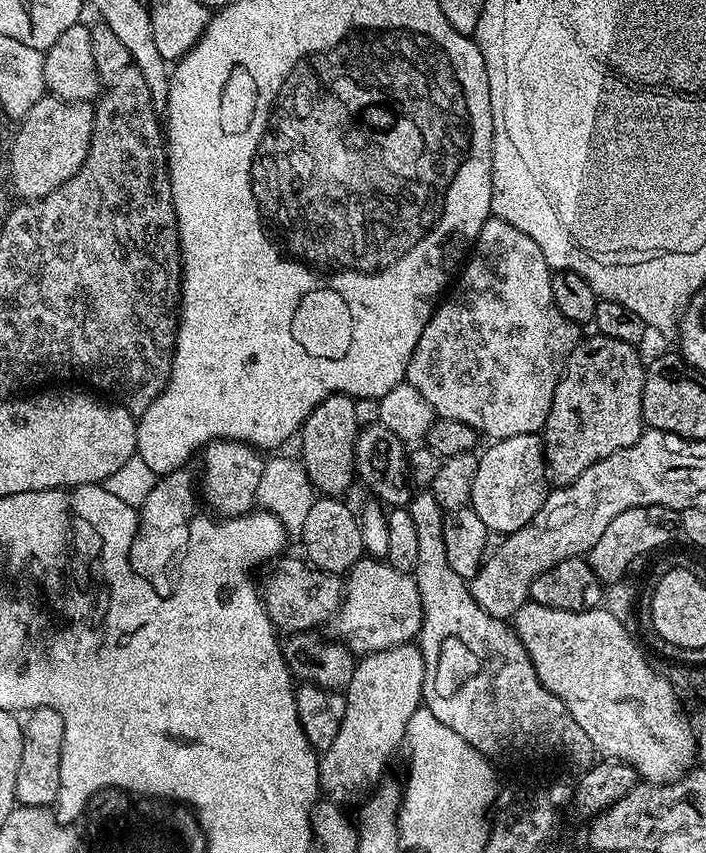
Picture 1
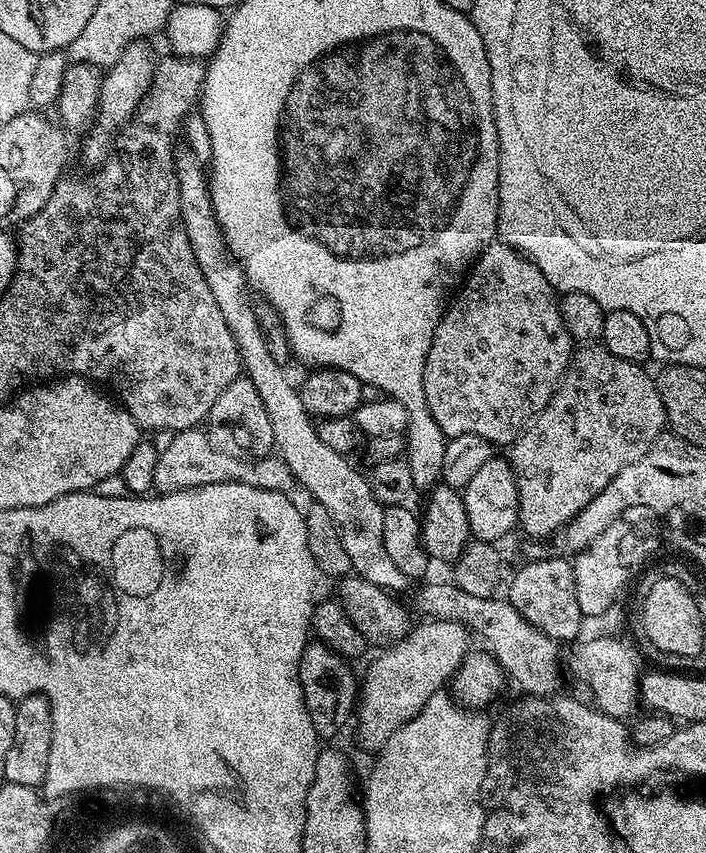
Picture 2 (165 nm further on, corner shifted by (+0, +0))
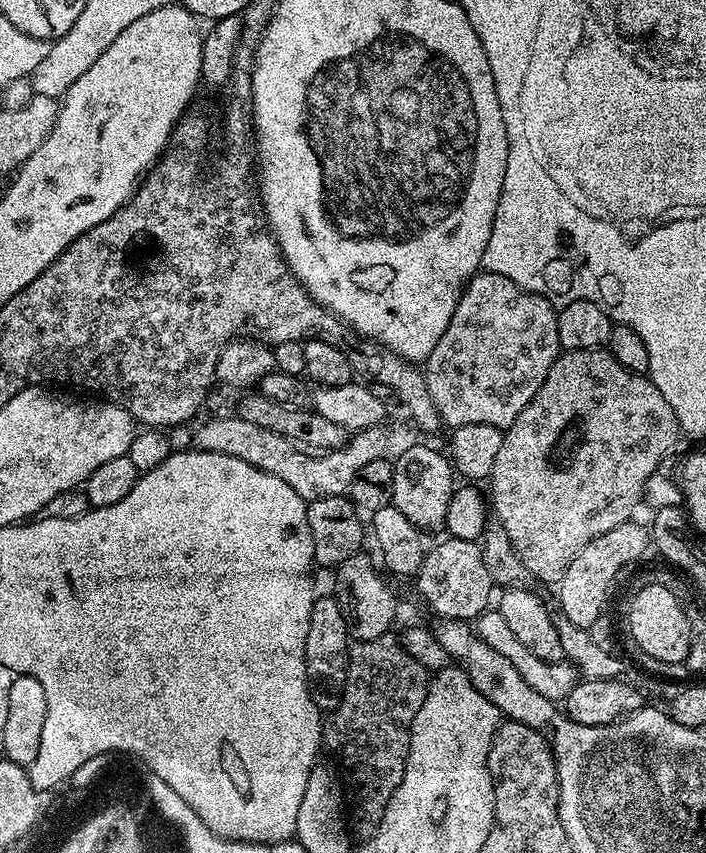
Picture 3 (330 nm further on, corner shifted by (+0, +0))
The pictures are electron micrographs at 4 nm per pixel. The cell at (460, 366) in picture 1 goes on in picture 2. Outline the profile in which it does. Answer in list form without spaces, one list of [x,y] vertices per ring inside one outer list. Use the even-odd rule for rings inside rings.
[[[493,242],[481,252],[479,258],[473,263],[467,273],[466,283],[455,293],[450,306],[444,310],[444,317],[438,322],[438,330],[434,330],[434,342],[430,342],[430,354],[426,354],[426,370],[422,374],[422,386],[426,390],[426,406],[430,406],[432,420],[438,422],[438,426],[442,426],[445,436],[449,438],[462,434],[478,434],[478,438],[486,438],[493,446],[499,446],[499,444],[511,446],[517,436],[552,400],[552,395],[556,393],[556,385],[564,377],[564,371],[568,369],[568,362],[573,355],[574,341],[562,322],[558,293],[555,288],[550,286],[550,282],[546,282],[546,274],[542,274],[542,270],[538,270],[538,266],[534,266],[532,260],[518,250],[514,250],[510,245]]]

